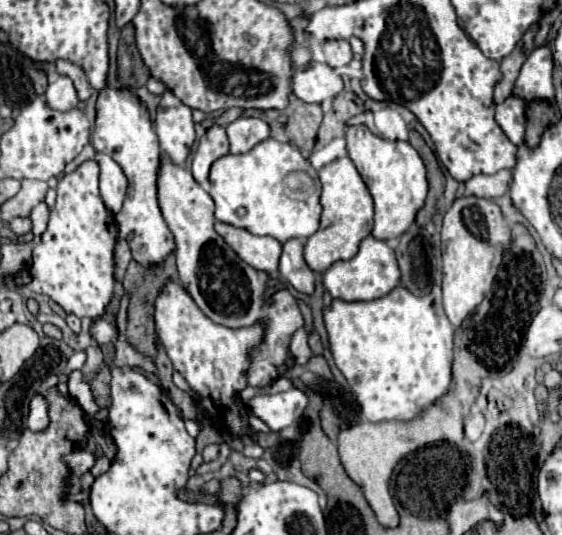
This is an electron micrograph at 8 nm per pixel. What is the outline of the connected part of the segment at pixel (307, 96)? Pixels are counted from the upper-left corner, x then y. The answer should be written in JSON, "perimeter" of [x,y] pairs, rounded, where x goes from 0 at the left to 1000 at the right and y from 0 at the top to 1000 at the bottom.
{"perimeter":[[[552,116],[541,127],[530,127],[520,142],[520,172],[537,191],[573,191],[594,183],[612,164],[609,146],[577,116]]]}

